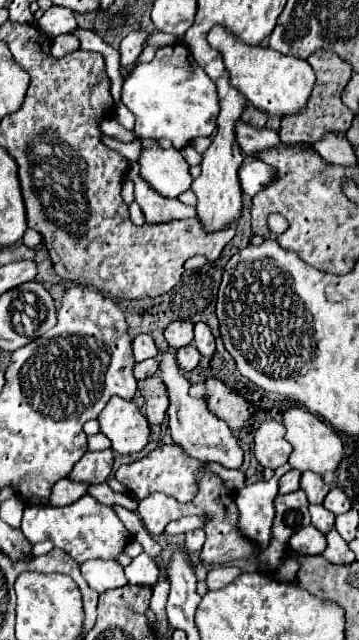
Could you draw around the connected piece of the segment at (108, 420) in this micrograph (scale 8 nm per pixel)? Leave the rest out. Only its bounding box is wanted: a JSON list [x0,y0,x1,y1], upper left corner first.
[99,396,149,454]

